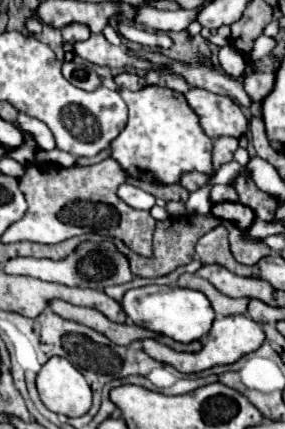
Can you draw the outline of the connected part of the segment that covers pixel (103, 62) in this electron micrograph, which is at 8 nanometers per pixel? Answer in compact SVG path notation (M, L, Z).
M91 34L89 40L85 42L77 42L73 44L75 52L99 66L109 66L109 68L123 68L127 64L133 64L135 68L151 68L151 62L141 60L141 58L133 58L129 56L129 50L121 44L121 46L113 46L105 40L103 34Z

